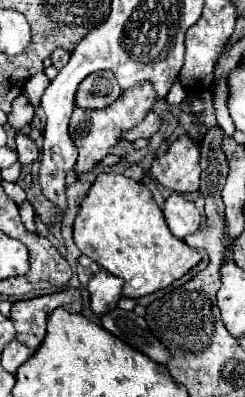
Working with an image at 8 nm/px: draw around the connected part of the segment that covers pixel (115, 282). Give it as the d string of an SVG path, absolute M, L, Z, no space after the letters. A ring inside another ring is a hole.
M104 269L98 275L94 275L88 283L92 311L96 315L104 315L104 313L116 309L116 305L122 297L122 287L124 287L124 283Z

